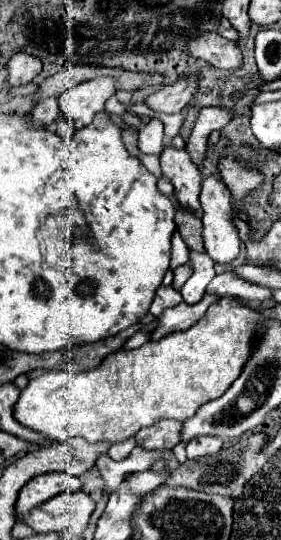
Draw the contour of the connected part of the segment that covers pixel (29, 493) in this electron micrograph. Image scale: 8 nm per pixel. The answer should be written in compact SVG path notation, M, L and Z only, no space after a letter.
M54 472L54 474L42 474L42 476L36 476L32 478L22 490L20 490L20 496L18 496L18 502L16 502L16 520L22 522L24 516L44 504L46 500L50 500L52 496L56 494L62 494L62 492L76 492L80 490L80 480L76 476L70 476L66 472Z

